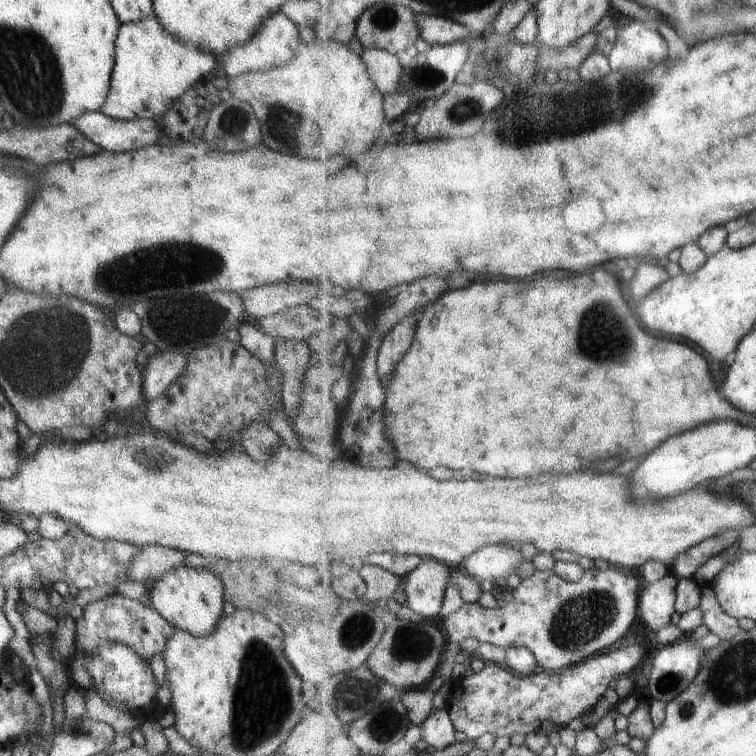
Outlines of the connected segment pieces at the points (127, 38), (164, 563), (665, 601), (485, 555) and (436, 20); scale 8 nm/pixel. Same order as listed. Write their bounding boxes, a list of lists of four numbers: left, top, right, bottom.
[[101,13,216,121],[127,545,186,585],[641,571,680,631],[462,545,524,586],[418,15,473,46]]

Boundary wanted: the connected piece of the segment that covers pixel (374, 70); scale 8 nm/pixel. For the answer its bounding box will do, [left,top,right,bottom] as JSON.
[359,47,403,93]

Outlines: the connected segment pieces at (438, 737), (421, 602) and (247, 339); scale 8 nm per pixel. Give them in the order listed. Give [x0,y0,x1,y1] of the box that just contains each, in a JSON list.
[[422,704,456,751],[404,558,452,620],[237,319,275,365]]

